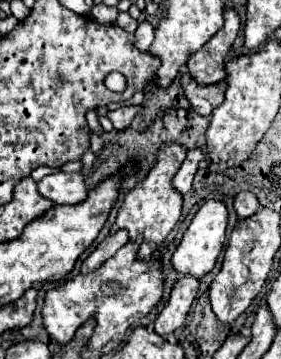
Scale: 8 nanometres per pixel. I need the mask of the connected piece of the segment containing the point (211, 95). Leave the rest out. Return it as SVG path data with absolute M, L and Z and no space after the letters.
M190 73L182 75L182 85L194 111L198 111L202 117L212 115L212 111L224 101L224 93L228 87L226 81L220 81L214 85L198 85Z

